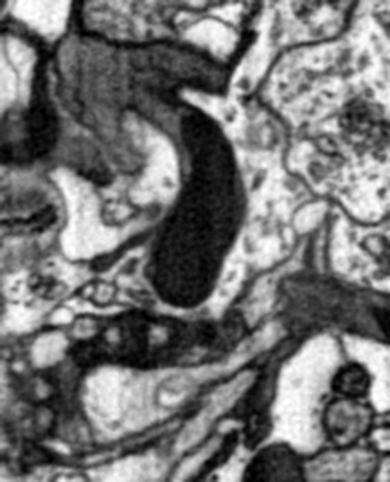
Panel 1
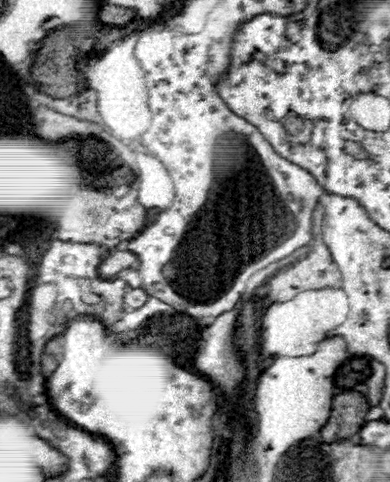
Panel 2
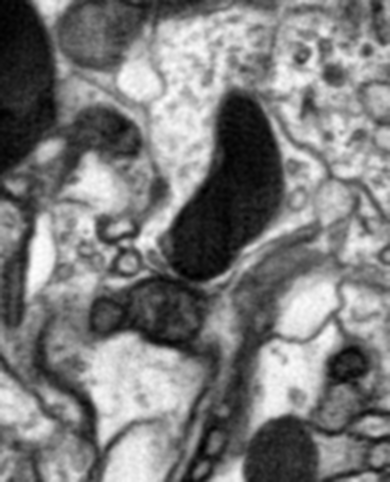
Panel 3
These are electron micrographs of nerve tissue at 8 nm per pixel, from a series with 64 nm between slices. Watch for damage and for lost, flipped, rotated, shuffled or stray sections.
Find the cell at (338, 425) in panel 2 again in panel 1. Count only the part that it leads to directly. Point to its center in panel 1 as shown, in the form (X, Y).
(346, 421)

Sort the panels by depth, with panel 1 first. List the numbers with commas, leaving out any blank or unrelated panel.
1, 3, 2

